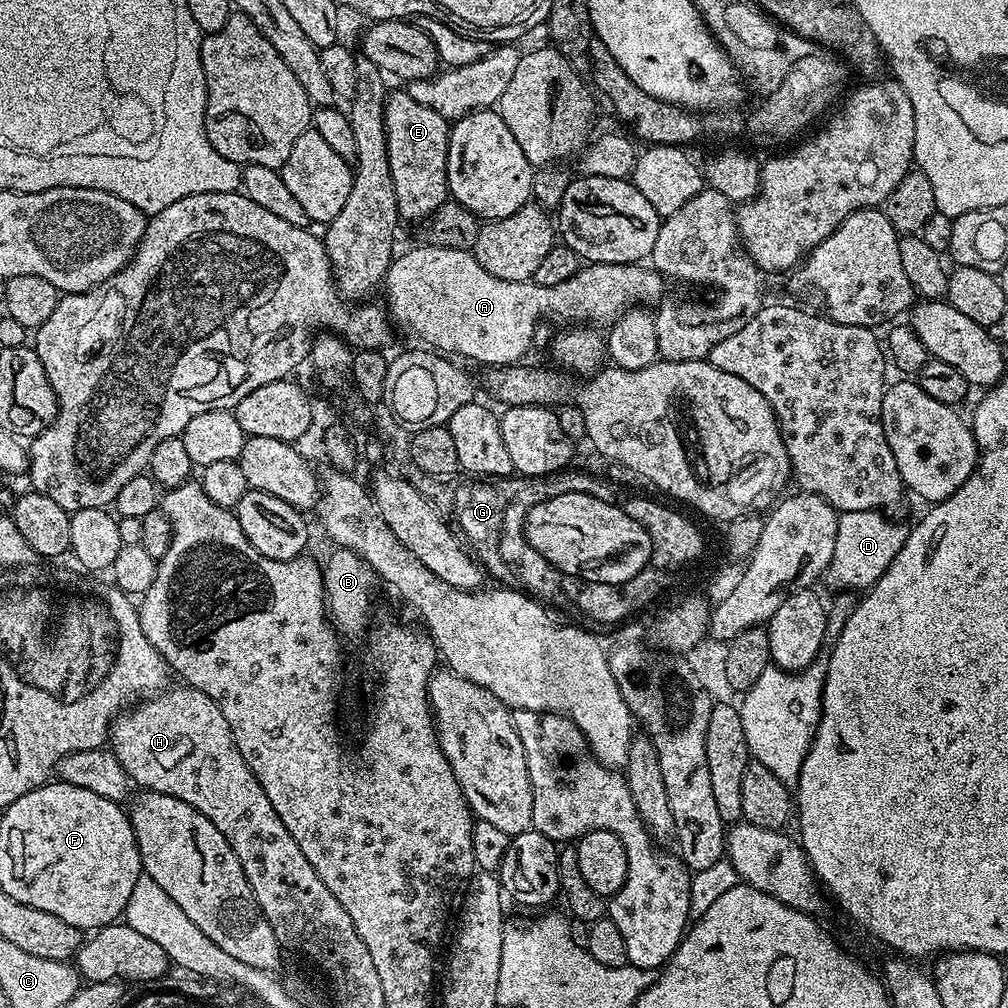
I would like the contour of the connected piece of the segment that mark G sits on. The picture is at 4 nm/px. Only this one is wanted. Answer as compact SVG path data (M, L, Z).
M513 474L502 477L478 478L460 485L454 492L454 514L469 544L473 555L488 571L489 577L496 579L503 587L524 589L524 580L508 560L504 560L504 524L508 524L508 508L512 508L512 500L520 496L520 488L528 488L528 484L536 484L537 480L548 480L546 475L521 476Z

